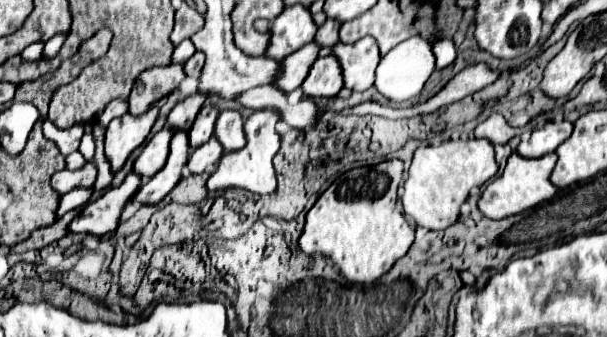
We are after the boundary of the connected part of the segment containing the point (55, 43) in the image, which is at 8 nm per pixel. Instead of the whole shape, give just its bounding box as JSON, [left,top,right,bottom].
[42,33,67,58]

